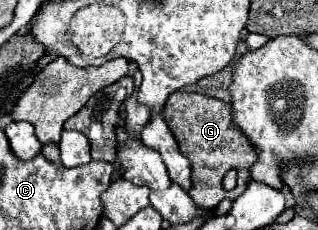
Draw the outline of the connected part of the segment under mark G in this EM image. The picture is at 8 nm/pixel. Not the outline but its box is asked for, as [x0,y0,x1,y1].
[163,91,257,211]

